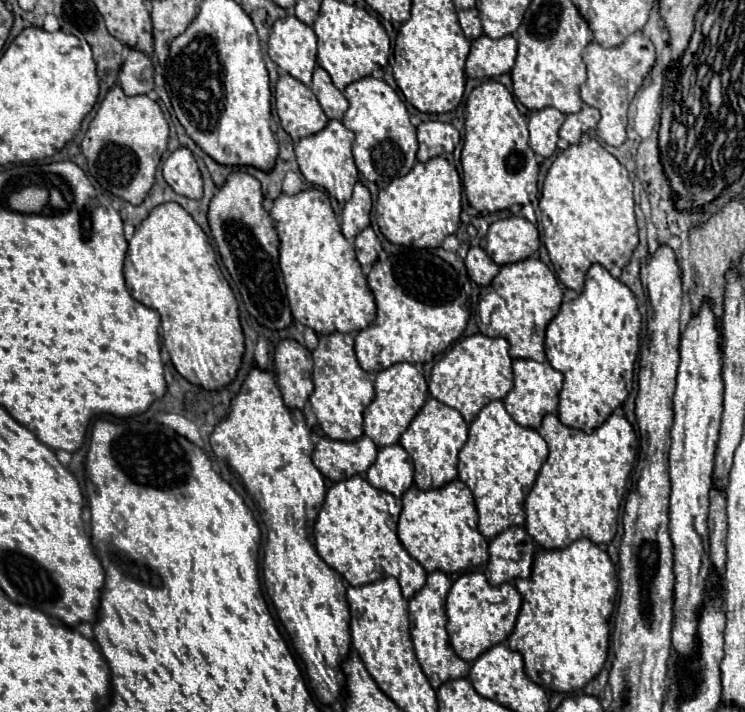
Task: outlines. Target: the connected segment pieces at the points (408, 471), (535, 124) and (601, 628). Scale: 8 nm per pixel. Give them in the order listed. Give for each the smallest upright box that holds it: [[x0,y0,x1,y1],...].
[[366,444,414,496],[528,106,564,158],[508,538,618,692]]

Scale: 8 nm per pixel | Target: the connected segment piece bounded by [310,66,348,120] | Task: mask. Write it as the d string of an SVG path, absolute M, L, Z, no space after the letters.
M316 66L314 70L314 78L312 78L312 92L316 94L324 114L328 118L336 118L336 120L342 120L342 116L346 114L348 110L348 100L346 96L332 84L328 72L320 66Z

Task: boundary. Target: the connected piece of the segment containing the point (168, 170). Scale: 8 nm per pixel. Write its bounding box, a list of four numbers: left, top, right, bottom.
[162,146,202,198]

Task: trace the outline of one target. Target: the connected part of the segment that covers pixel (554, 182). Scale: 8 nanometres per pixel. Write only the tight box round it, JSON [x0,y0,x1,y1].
[538,134,638,292]

